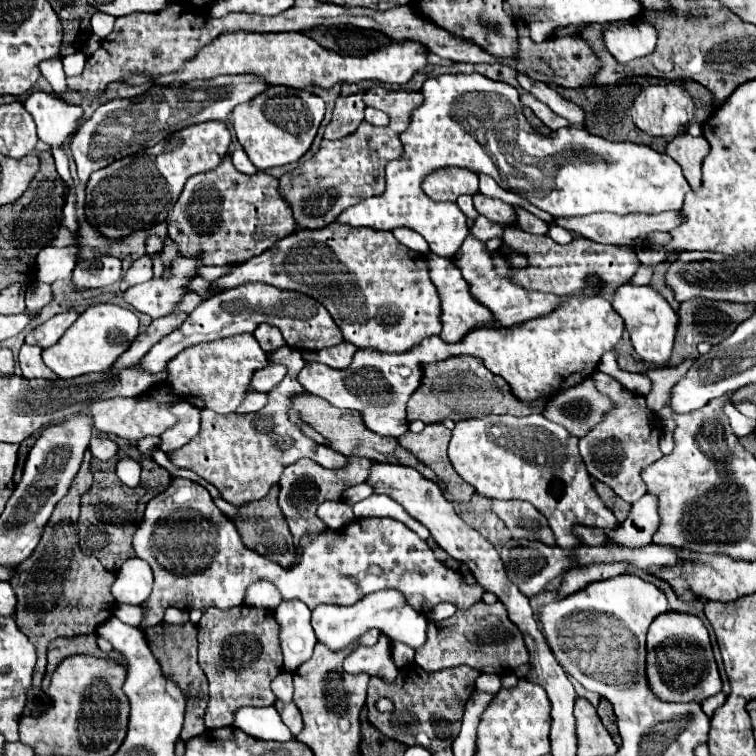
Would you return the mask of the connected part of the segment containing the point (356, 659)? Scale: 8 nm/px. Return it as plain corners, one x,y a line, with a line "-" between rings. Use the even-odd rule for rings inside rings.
381,633
377,645
357,647
344,660
343,669
354,675
365,671
369,675
379,675
385,681
393,681
397,677
397,667
391,659
391,639
385,633

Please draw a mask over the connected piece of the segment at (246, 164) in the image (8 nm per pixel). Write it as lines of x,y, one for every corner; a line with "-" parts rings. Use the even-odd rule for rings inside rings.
237,147
233,153
231,153
231,161
233,161
233,165
237,167
237,171
241,171
241,173
255,173
257,169
251,165
251,161
249,161
249,157
243,153
243,149
241,147

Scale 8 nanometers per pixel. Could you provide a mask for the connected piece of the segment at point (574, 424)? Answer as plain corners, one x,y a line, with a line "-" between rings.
585,379
579,385
557,393
545,405
543,417
563,425
573,437
583,437
593,425
603,419
609,407
611,401
595,389
595,383
591,379

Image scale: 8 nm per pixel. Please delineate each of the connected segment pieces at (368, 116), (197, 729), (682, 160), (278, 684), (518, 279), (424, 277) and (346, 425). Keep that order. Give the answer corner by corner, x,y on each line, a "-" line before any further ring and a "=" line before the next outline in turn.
367,107
365,109
365,121
371,123
371,125
387,125
389,123
389,117
383,111
377,111
377,109
=
161,623
161,625
145,629
145,641
151,647
155,659
159,661
163,675
167,679
173,679
187,695
185,725
181,731
181,739
189,741
189,739
205,733
207,727
205,727
203,715
205,715
205,707
209,701
209,693
207,693
207,677
203,675
203,679
201,679
201,667
197,663
197,627
193,623
187,623
187,625
=
681,133
673,137
667,145
667,153
681,165
685,179
691,189
697,191
701,187
701,163
709,153
709,143
705,137
691,137
689,133
=
289,671
279,673
273,681
271,681
271,689
275,693
275,697
283,703
291,703
293,701
293,677
=
477,193
473,197
473,203
475,203
475,209
481,215
485,215
487,219
491,219
495,223
503,223
505,225
503,245
507,245
511,251
515,251
517,255
527,259
525,267
513,267
511,259
507,255
503,255
501,251
493,253
495,271
499,275
507,277
509,281
515,281
515,285
521,285
523,289
541,291
541,293
553,293
553,295
571,295
571,293
577,293
583,287
583,277
597,275
605,283
605,297
611,297
613,289
617,289
623,283
627,283
629,277
633,277
635,271
641,265
633,247
601,245
601,243
587,241
585,237
573,239
569,245
559,245
549,235
531,235
531,233
519,229
517,223
515,223
517,221
515,209
511,205
499,201
499,199
491,199
491,197
485,197
485,195
=
331,223
323,229
297,229
231,273
213,281
209,295
247,281
275,283
275,275
295,275
295,291
315,297
343,331
345,341
359,349
405,353
423,337
441,333
441,305
429,277
425,255
401,245
391,231
=
299,393
299,395
295,395
295,397
291,399
291,409
295,409
307,425
311,425
317,433
321,433
321,435
327,439
327,447
343,453
345,457
357,455
357,457
367,457
367,459
371,459
371,461
409,465
409,467
417,469
423,477
439,483
437,475
435,475
429,467
425,467
417,457
413,457
407,449
403,449
403,447
397,443
395,437
381,437
381,435
369,431
369,429
363,425
359,413
355,413
355,411
351,411
351,409
337,409
337,407
333,407
331,403
315,397
315,395
309,395
309,393

